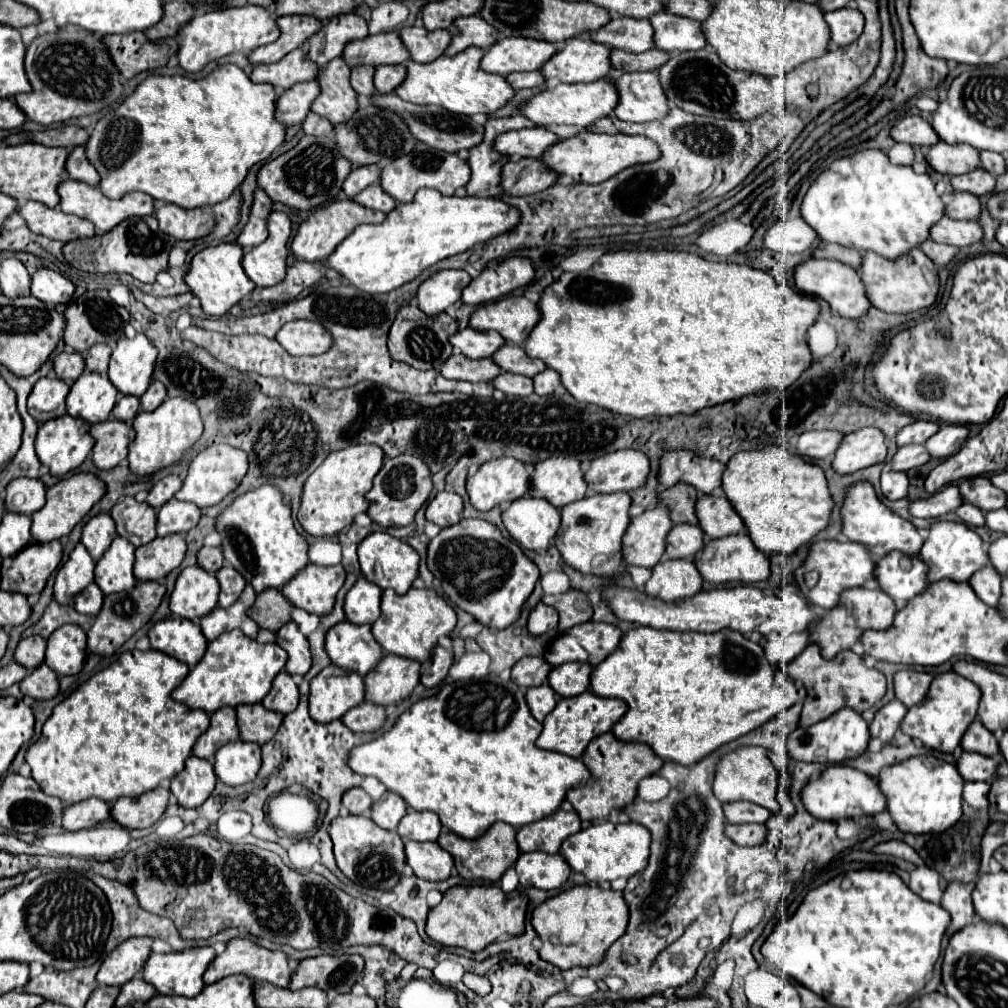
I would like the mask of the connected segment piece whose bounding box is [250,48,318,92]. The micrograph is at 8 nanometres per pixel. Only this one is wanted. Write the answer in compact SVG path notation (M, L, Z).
M298 48L298 50L288 52L282 60L274 64L254 66L250 80L272 84L278 92L284 92L298 82L314 80L316 74L318 74L318 64L306 58L306 48Z

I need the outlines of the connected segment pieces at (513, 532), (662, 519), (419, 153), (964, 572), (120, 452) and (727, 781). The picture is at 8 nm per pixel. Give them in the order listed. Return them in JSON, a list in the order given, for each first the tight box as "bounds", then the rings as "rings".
[{"bounds":[502,498,560,550],"rings":[[[518,498],[502,512],[510,536],[528,550],[548,550],[560,528],[560,510],[542,498]]]},{"bounds":[624,506,672,568],"rings":[[[656,506],[632,518],[624,534],[624,558],[630,566],[652,568],[660,562],[666,550],[666,536],[672,530],[670,510]]]},{"bounds":[380,142,470,202],"rings":[[[416,142],[414,150],[410,154],[390,160],[380,170],[380,186],[396,202],[412,202],[416,190],[420,190],[420,188],[434,188],[434,190],[442,192],[444,196],[452,196],[456,188],[466,186],[468,178],[470,178],[470,168],[464,160],[460,160],[456,154],[434,150],[434,148],[426,146],[424,142]]]},{"bounds":[920,522,990,582],"rings":[[[934,522],[920,554],[924,562],[930,566],[930,582],[938,582],[942,578],[954,582],[968,582],[974,572],[988,566],[990,562],[982,546],[982,538],[962,522]]]},{"bounds":[90,420,136,470],"rings":[[[106,420],[106,422],[94,424],[94,426],[90,428],[90,434],[92,434],[92,438],[96,440],[94,450],[92,450],[92,452],[94,452],[94,454],[92,454],[92,460],[94,460],[96,468],[100,468],[100,470],[110,470],[110,468],[118,466],[118,464],[128,456],[128,446],[132,444],[132,440],[134,440],[134,436],[136,436],[136,432],[134,432],[134,428],[132,428],[130,424],[118,422],[118,420]]]},{"bounds":[712,746,780,814],"rings":[[[744,746],[730,754],[726,754],[716,770],[716,778],[712,782],[714,794],[720,798],[720,802],[734,802],[734,800],[748,800],[754,804],[760,804],[768,808],[770,812],[780,814],[780,802],[778,802],[778,770],[772,764],[768,750],[762,746]]]}]

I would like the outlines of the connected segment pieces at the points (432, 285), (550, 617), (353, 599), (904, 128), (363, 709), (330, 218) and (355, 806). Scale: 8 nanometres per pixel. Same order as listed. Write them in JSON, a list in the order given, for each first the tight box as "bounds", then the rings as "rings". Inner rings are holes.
[{"bounds":[418,270,470,314],"rings":[[[440,270],[424,280],[418,288],[418,308],[426,314],[440,314],[450,304],[460,300],[462,290],[468,286],[470,276],[464,270]]]},{"bounds":[528,602,558,636],"rings":[[[538,602],[536,608],[528,616],[528,630],[534,636],[540,636],[540,634],[546,634],[548,630],[554,630],[556,624],[558,624],[558,612],[544,602]]]},{"bounds":[344,578,382,624],"rings":[[[360,578],[346,594],[344,612],[350,622],[374,624],[380,614],[380,602],[382,602],[382,588],[374,586],[374,582],[366,578]]]},{"bounds":[890,116,938,146],"rings":[[[906,116],[902,118],[892,130],[890,136],[896,142],[906,142],[906,144],[918,144],[918,146],[932,146],[938,142],[938,134],[934,134],[934,128],[920,116]]]},{"bounds":[342,702,386,732],"rings":[[[362,702],[362,706],[356,706],[354,710],[348,710],[342,716],[342,722],[352,732],[378,732],[384,726],[384,720],[386,720],[384,708],[368,702]]]},{"bounds":[290,200,386,262],"rings":[[[334,200],[328,206],[322,206],[318,210],[314,210],[296,230],[296,236],[292,240],[290,250],[294,252],[294,256],[298,260],[308,260],[308,262],[316,262],[316,260],[326,260],[332,250],[358,226],[358,224],[378,224],[386,218],[384,212],[374,212],[370,208],[362,208],[360,204],[352,202],[352,200]]]},{"bounds":[342,788,374,814],"rings":[[[350,788],[342,798],[342,804],[350,814],[368,814],[372,802],[374,800],[364,792],[364,788]]]}]

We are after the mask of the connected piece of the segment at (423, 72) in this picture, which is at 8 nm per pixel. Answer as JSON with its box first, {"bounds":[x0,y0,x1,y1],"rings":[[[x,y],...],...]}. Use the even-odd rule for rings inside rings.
{"bounds":[394,46,514,116],"rings":[[[470,46],[458,52],[456,56],[442,56],[426,64],[408,62],[406,80],[394,92],[402,100],[414,104],[436,104],[464,116],[472,116],[476,112],[492,114],[514,96],[514,88],[504,80],[504,76],[488,74],[478,66],[482,54],[484,54],[482,48]]]}

